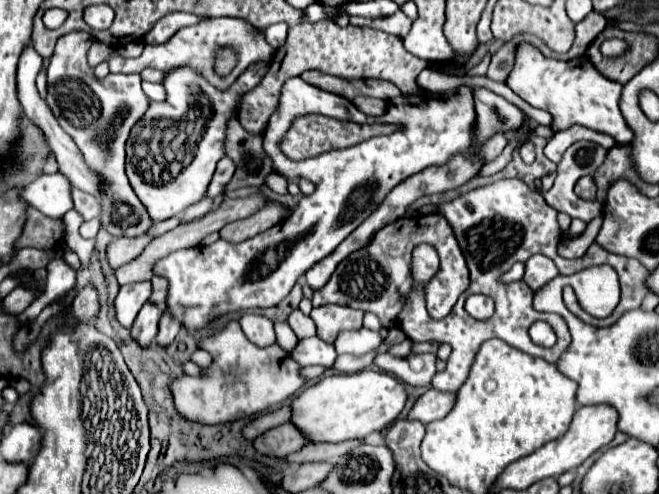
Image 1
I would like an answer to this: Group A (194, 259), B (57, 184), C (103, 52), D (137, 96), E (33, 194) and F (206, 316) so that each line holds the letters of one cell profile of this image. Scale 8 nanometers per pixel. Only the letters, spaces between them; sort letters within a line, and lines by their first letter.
A F
B E
C
D

